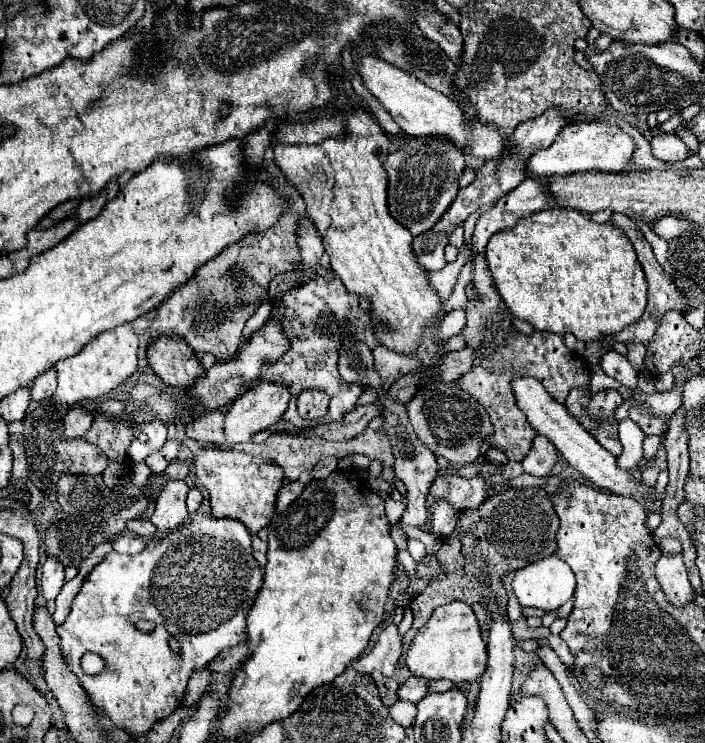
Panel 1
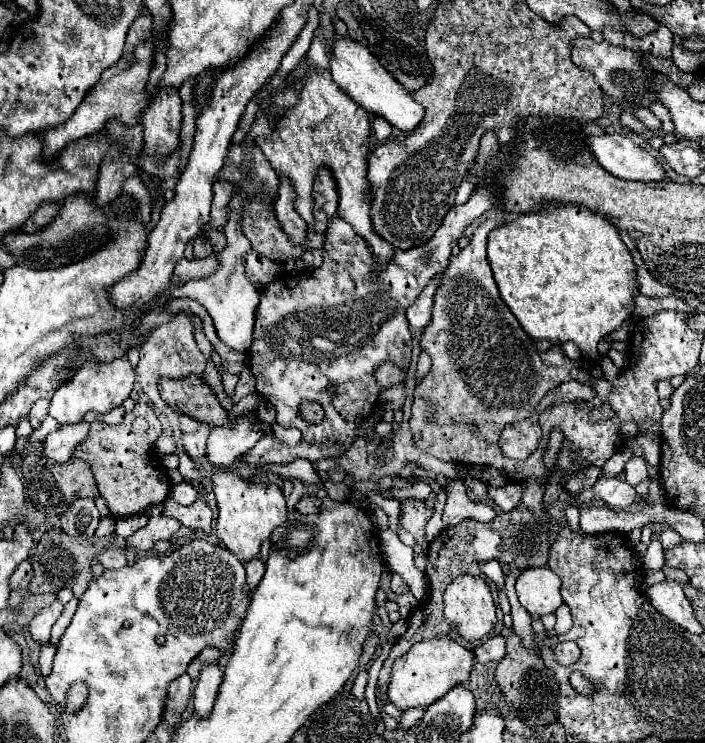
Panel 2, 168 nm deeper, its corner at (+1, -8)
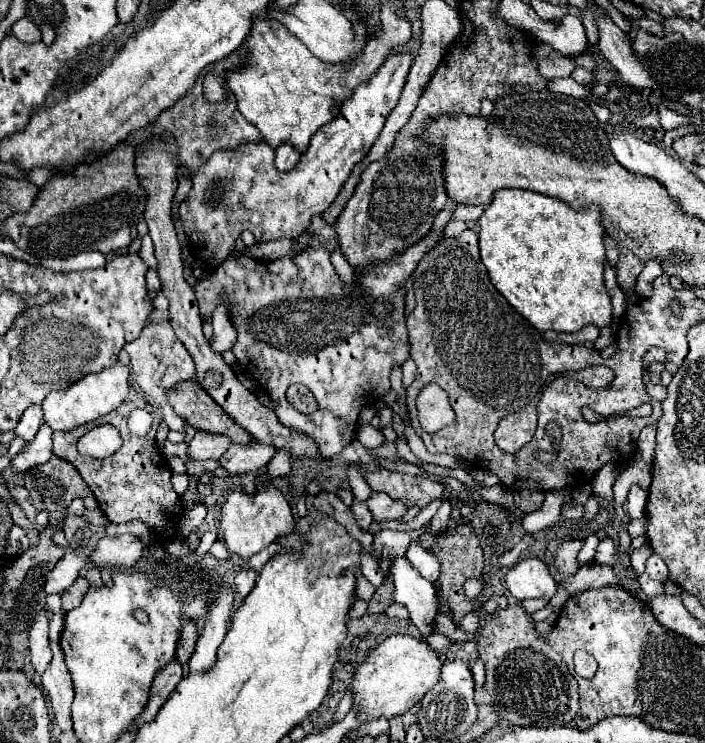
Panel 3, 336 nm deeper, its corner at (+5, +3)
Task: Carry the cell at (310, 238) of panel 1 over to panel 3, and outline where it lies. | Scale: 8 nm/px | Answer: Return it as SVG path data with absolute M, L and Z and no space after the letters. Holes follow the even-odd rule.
M281 145L281 149L275 151L275 167L279 171L291 171L299 161L299 157L301 155L291 145Z

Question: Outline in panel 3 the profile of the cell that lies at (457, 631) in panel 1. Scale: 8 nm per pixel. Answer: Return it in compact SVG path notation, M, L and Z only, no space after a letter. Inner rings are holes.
M391 635L381 645L377 645L367 661L355 671L351 689L355 693L355 713L361 721L371 721L373 717L397 717L409 711L423 695L437 683L443 659L425 641L411 635Z

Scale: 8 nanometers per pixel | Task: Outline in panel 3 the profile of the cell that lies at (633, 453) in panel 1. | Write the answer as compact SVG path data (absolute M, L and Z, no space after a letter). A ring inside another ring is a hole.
M633 483L631 489L629 489L629 495L627 495L627 513L631 519L637 519L637 517L643 517L645 515L645 503L647 503L647 491Z

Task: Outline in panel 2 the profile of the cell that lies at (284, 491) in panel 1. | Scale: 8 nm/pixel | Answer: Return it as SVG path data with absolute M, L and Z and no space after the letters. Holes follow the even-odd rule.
M305 496L299 500L297 510L303 514L313 514L313 512L319 512L319 506L321 506L321 500L317 496Z

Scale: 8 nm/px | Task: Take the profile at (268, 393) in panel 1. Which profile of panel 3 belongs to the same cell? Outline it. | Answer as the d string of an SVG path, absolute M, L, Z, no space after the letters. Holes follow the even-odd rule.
M197 431L189 443L187 453L193 459L219 459L221 453L225 453L231 445L233 445L233 441L221 433Z

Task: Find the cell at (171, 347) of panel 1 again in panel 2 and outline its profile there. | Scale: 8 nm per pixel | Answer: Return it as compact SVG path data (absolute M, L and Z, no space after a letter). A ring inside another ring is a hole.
M187 376L183 380L163 378L159 382L161 398L181 414L187 414L209 426L229 426L231 420L217 396L203 382L203 378Z

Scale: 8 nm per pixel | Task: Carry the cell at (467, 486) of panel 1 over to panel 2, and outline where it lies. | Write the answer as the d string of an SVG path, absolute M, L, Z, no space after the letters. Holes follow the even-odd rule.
M405 500L401 502L401 526L417 540L417 544L421 544L423 548L427 548L425 542L425 524L431 518L433 508L427 508L421 500Z

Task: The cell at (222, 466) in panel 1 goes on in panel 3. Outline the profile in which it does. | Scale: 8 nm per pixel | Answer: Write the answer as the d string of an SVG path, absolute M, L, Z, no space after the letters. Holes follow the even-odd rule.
M263 487L255 491L253 495L245 491L229 491L223 507L221 507L221 519L219 527L223 531L223 539L229 551L233 551L239 557L251 557L259 553L263 547L271 545L277 537L293 533L295 521L289 509L289 503L285 495L275 487Z

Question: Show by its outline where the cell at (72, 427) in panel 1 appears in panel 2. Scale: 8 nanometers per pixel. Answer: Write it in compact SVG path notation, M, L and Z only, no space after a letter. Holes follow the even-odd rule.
M89 422L73 424L73 426L61 426L55 432L49 432L47 438L43 440L43 454L53 460L55 464L63 464L73 456L75 446L87 436L89 432Z

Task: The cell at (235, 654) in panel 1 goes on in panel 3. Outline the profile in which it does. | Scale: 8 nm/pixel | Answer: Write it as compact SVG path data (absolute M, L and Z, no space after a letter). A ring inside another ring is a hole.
M185 623L185 629L181 631L181 641L177 647L177 661L179 663L187 663L187 659L191 657L195 643L197 643L199 635L197 635L197 627L195 623Z

